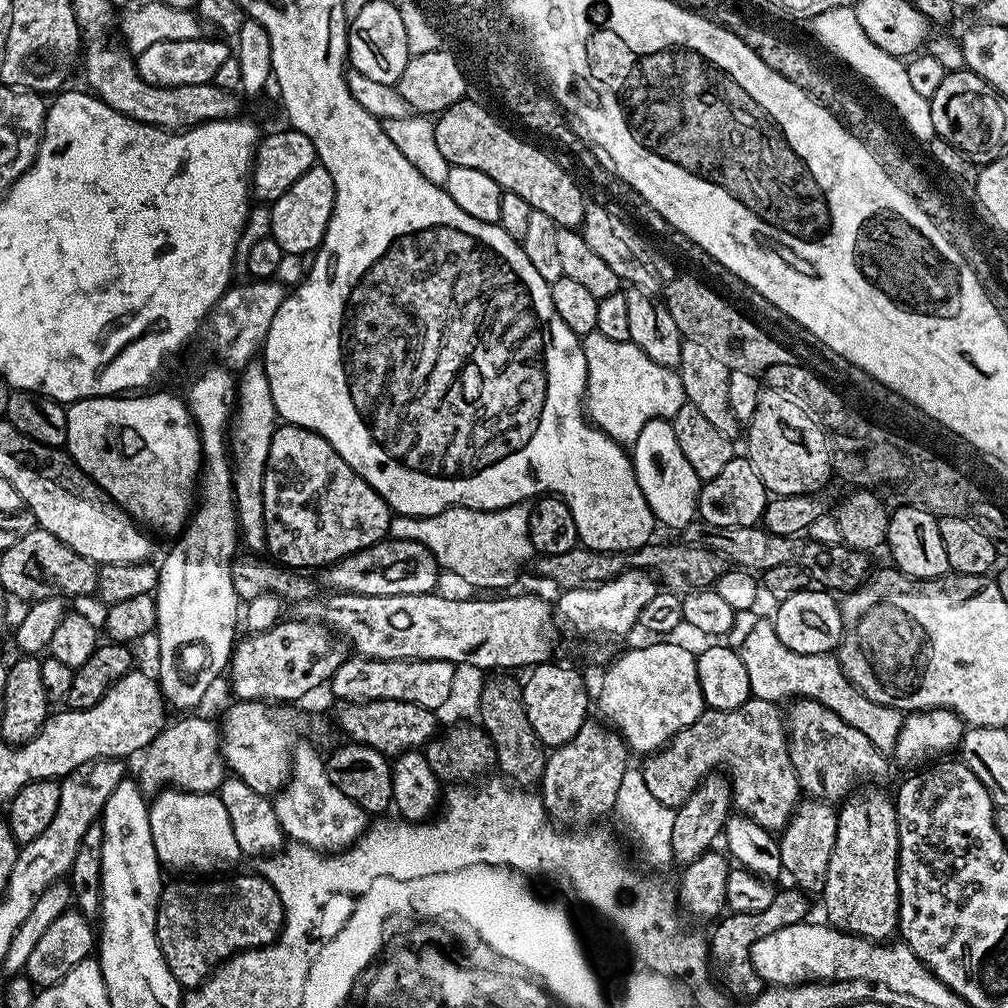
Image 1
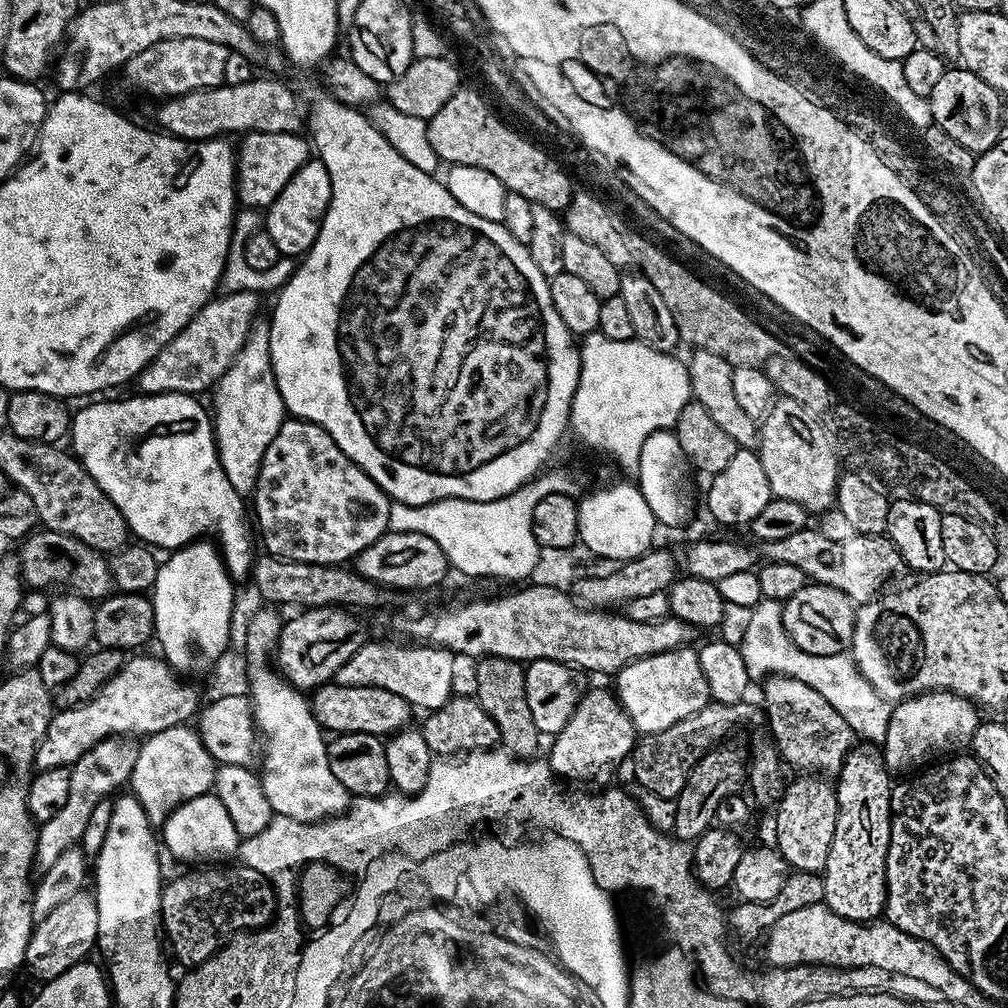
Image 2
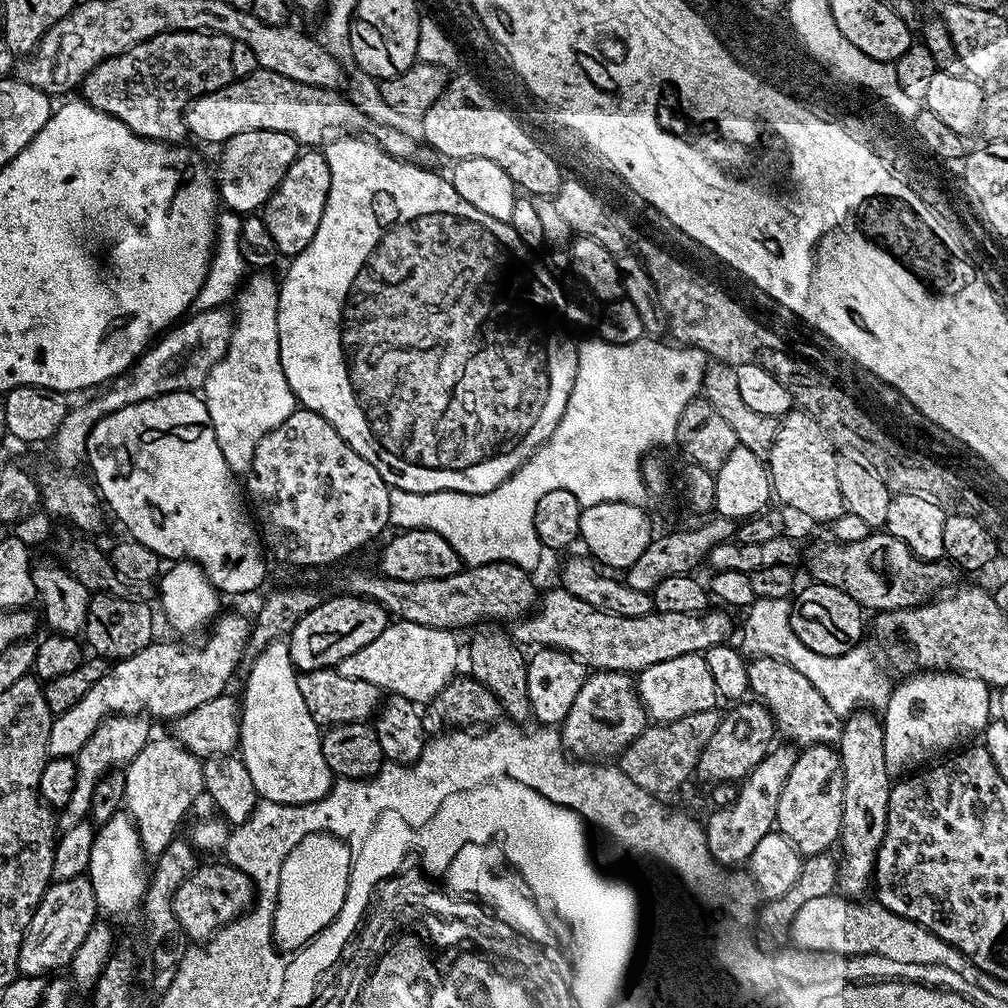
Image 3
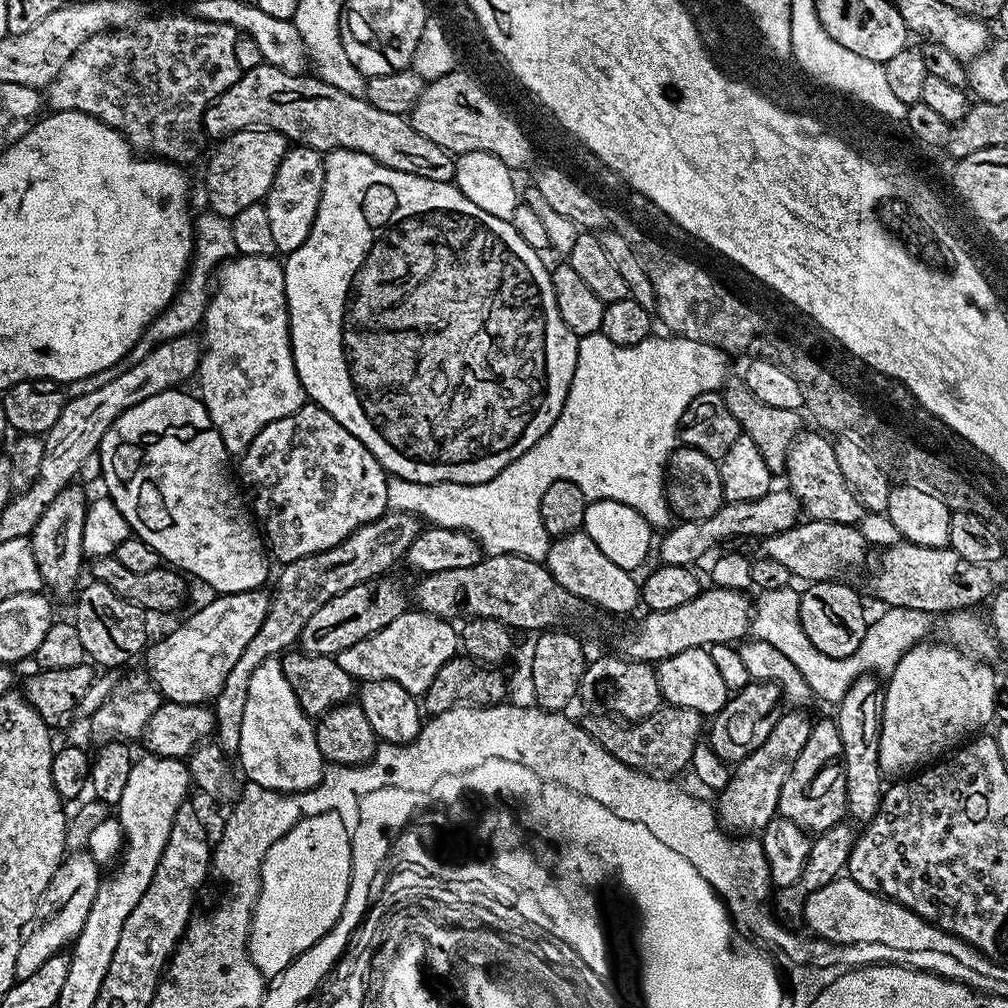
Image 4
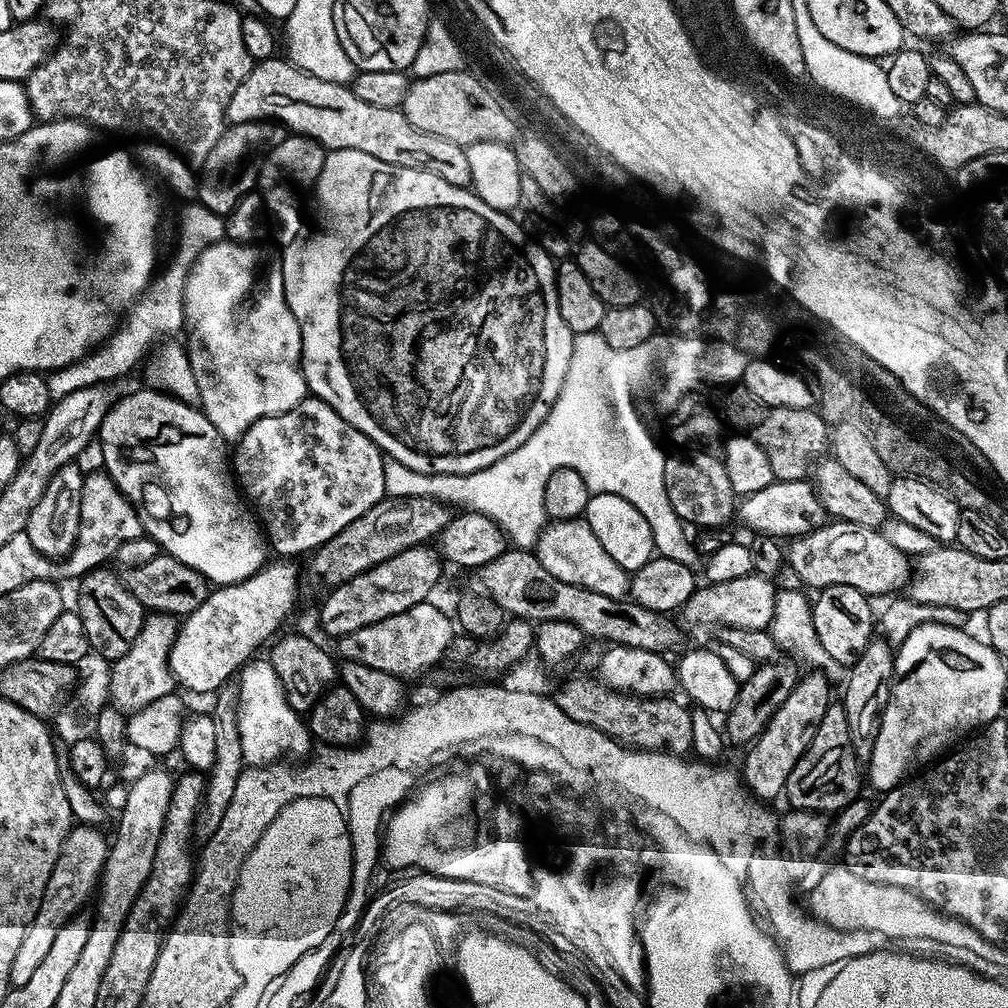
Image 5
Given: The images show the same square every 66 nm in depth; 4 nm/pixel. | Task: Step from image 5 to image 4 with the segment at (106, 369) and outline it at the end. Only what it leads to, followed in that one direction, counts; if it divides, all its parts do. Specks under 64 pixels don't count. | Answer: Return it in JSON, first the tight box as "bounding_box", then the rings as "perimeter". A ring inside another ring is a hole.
{"bounding_box":[130,210,235,361],"perimeter":[[[204,210],[201,216],[199,213],[195,217],[194,251],[192,263],[185,275],[184,283],[180,291],[177,292],[176,299],[160,315],[155,316],[152,319],[152,323],[144,329],[143,336],[141,336],[139,342],[136,343],[136,347],[130,353],[133,361],[141,360],[157,344],[162,344],[166,340],[173,340],[179,336],[195,333],[201,327],[204,311],[207,310],[210,299],[210,281],[220,265],[235,252],[232,222],[229,217],[220,216],[211,210]]]}

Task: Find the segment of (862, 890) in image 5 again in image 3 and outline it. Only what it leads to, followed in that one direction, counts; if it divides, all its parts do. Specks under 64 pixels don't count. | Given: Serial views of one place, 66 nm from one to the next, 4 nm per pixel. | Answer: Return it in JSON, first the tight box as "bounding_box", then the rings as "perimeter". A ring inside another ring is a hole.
{"bounding_box":[790,894,961,970],"perimeter":[[[843,894],[811,899],[794,914],[790,925],[791,943],[806,951],[829,952],[843,956],[881,956],[894,962],[937,964],[954,970],[961,969],[960,952],[942,942],[942,938],[886,910],[881,904],[860,903],[864,902]]]}

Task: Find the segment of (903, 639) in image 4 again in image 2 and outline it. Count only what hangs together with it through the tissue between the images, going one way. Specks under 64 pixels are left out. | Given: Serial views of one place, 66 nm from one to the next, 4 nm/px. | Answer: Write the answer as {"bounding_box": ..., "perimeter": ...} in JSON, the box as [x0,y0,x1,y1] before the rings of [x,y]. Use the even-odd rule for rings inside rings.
{"bounding_box":[738,599,893,746],"perimeter":[[[761,599],[755,608],[747,613],[748,621],[744,624],[744,633],[738,639],[738,647],[742,654],[742,662],[746,662],[749,681],[760,682],[773,676],[789,676],[798,678],[798,682],[806,682],[806,686],[814,686],[846,722],[850,722],[853,733],[863,741],[877,746],[883,745],[886,730],[890,726],[893,705],[870,686],[870,682],[856,669],[851,655],[815,656],[806,654],[790,638],[786,626],[782,622],[784,613],[781,601]]]}

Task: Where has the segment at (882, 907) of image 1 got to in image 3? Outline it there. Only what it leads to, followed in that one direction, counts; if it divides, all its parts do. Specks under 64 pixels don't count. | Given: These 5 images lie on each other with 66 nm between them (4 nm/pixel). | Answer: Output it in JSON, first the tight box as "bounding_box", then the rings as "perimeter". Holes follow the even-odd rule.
{"bounding_box":[838,710,893,898],"perimeter":[[[857,710],[843,721],[838,741],[840,753],[840,768],[844,772],[844,801],[842,802],[842,826],[838,848],[844,851],[840,856],[838,888],[843,895],[849,898],[863,897],[863,892],[869,891],[874,880],[876,867],[876,851],[886,830],[888,821],[888,796],[892,793],[893,781],[886,770],[886,746],[884,745],[884,726],[881,719],[870,710]]]}

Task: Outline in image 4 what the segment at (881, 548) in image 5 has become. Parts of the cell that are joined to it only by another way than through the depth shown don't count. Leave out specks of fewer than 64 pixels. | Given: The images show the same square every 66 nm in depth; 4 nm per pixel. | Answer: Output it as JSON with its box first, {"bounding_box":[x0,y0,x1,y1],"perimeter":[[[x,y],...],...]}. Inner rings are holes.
{"bounding_box":[759,519,870,582],"perimeter":[[[805,519],[797,522],[791,528],[782,530],[773,536],[765,536],[759,541],[759,555],[774,558],[797,581],[803,582],[832,582],[843,572],[856,568],[864,560],[864,555],[870,552],[870,546],[862,538],[859,527],[825,520]]]}

